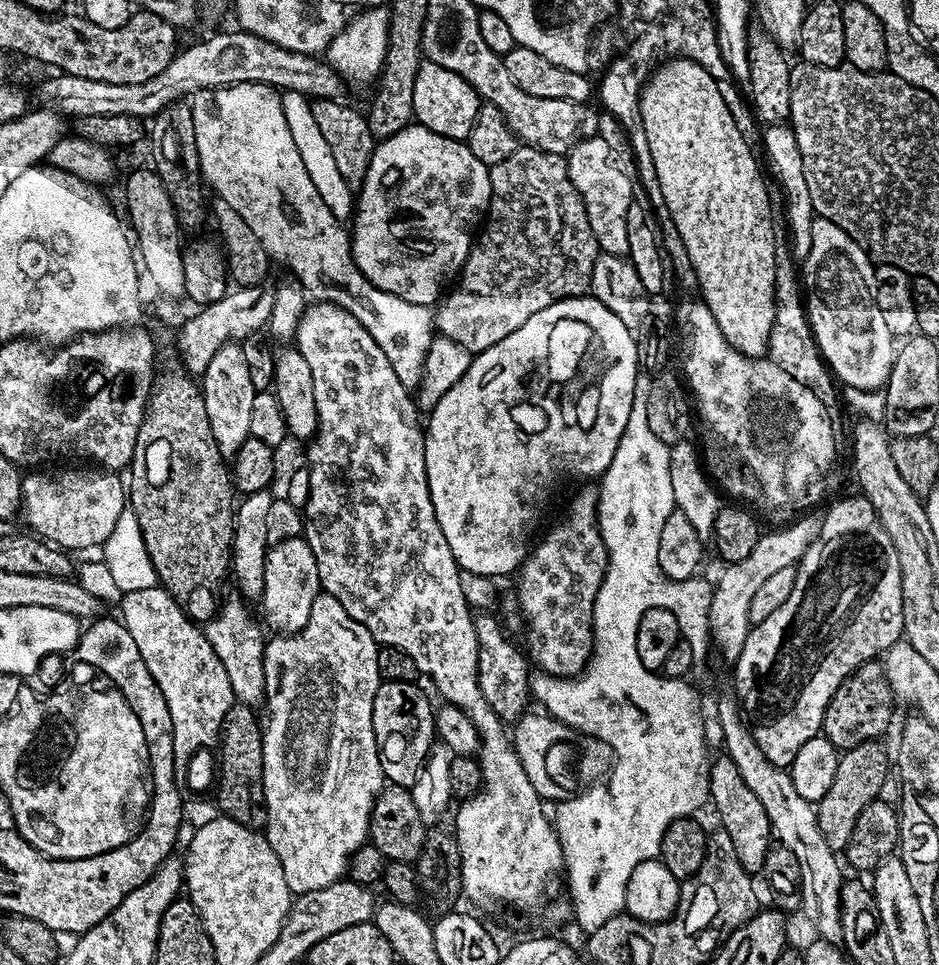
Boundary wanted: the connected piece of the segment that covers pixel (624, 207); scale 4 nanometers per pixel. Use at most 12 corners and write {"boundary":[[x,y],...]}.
{"boundary":[[599,138],[567,153],[597,249],[627,257],[632,183]]}

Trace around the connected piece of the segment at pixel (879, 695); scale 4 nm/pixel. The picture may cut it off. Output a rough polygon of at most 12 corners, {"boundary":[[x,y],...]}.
{"boundary":[[868,660],[830,698],[822,734],[838,750],[892,720],[883,663]]}

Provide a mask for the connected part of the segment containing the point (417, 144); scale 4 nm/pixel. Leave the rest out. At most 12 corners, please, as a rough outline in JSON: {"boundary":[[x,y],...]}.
{"boundary":[[465,141],[375,145],[350,224],[374,287],[435,305],[492,201]]}

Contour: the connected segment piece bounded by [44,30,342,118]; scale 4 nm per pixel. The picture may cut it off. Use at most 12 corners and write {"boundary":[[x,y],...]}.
{"boundary":[[249,32],[183,47],[150,82],[56,74],[44,96],[70,118],[155,118],[207,88],[271,84],[337,99],[320,58]]}

